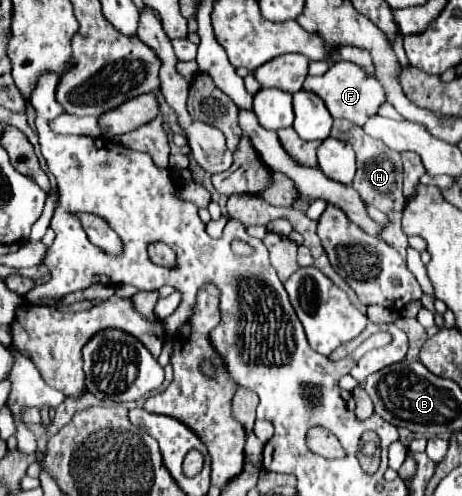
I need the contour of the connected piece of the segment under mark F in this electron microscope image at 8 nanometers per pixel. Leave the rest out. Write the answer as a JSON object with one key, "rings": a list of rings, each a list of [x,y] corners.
{"rings":[[[338,61],[334,63],[324,75],[320,77],[306,77],[304,89],[316,93],[322,97],[322,101],[328,105],[328,111],[334,119],[348,119],[356,125],[364,125],[368,117],[374,117],[380,109],[380,105],[386,103],[386,93],[380,81],[372,75],[366,75],[358,65],[352,65],[350,61]]]}

